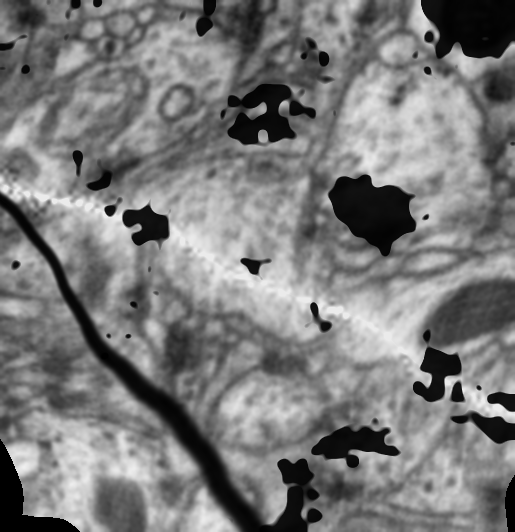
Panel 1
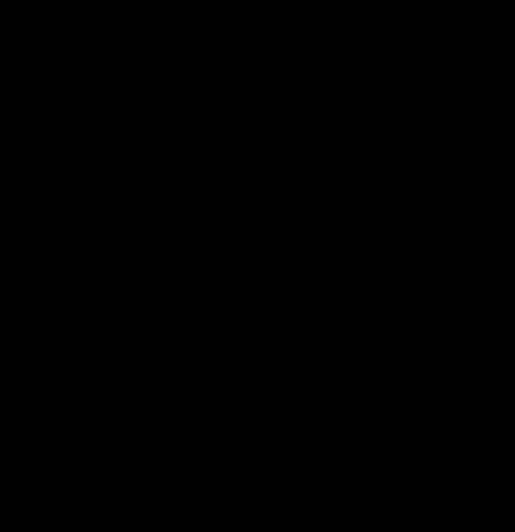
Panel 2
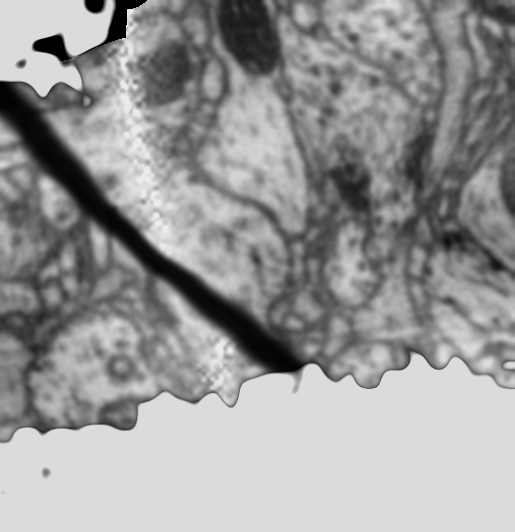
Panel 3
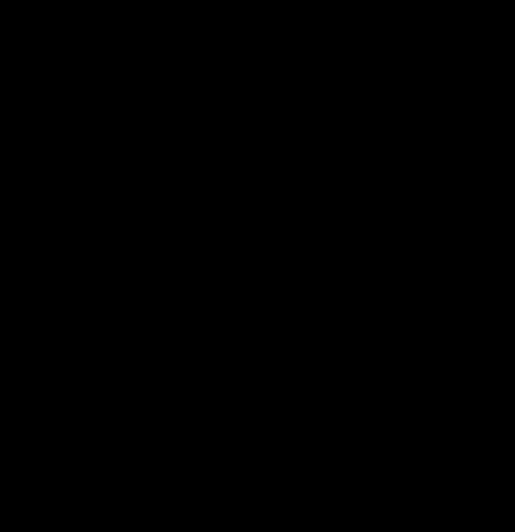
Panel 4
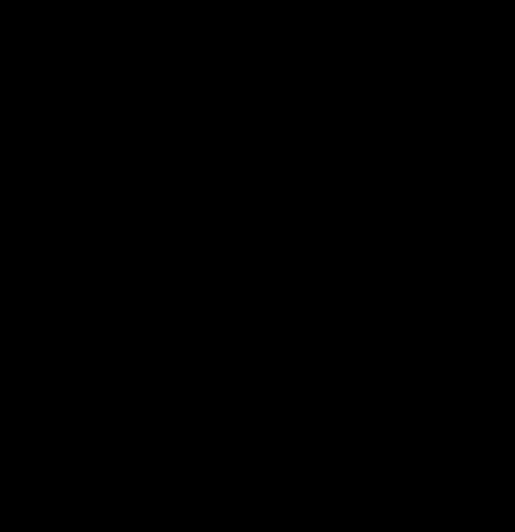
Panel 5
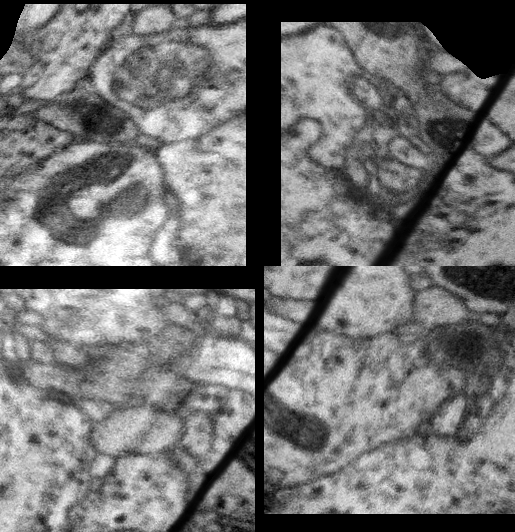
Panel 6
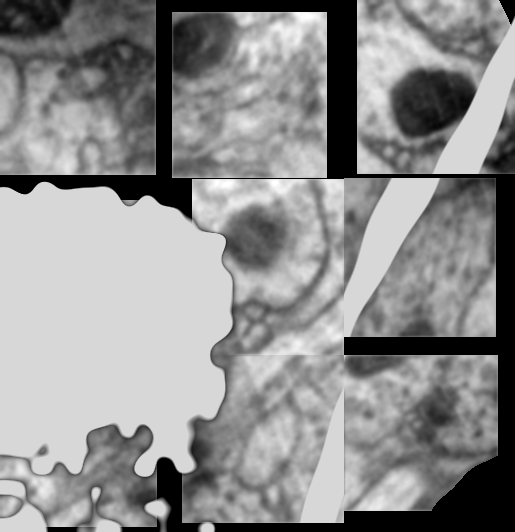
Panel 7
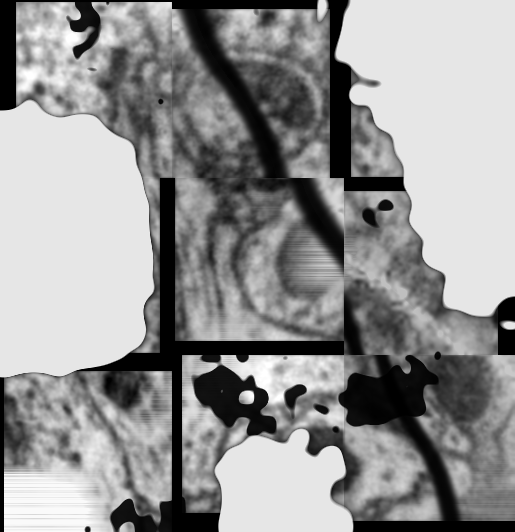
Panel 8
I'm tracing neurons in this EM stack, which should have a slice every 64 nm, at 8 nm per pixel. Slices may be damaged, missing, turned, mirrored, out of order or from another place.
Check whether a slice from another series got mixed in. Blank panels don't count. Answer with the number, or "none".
none

